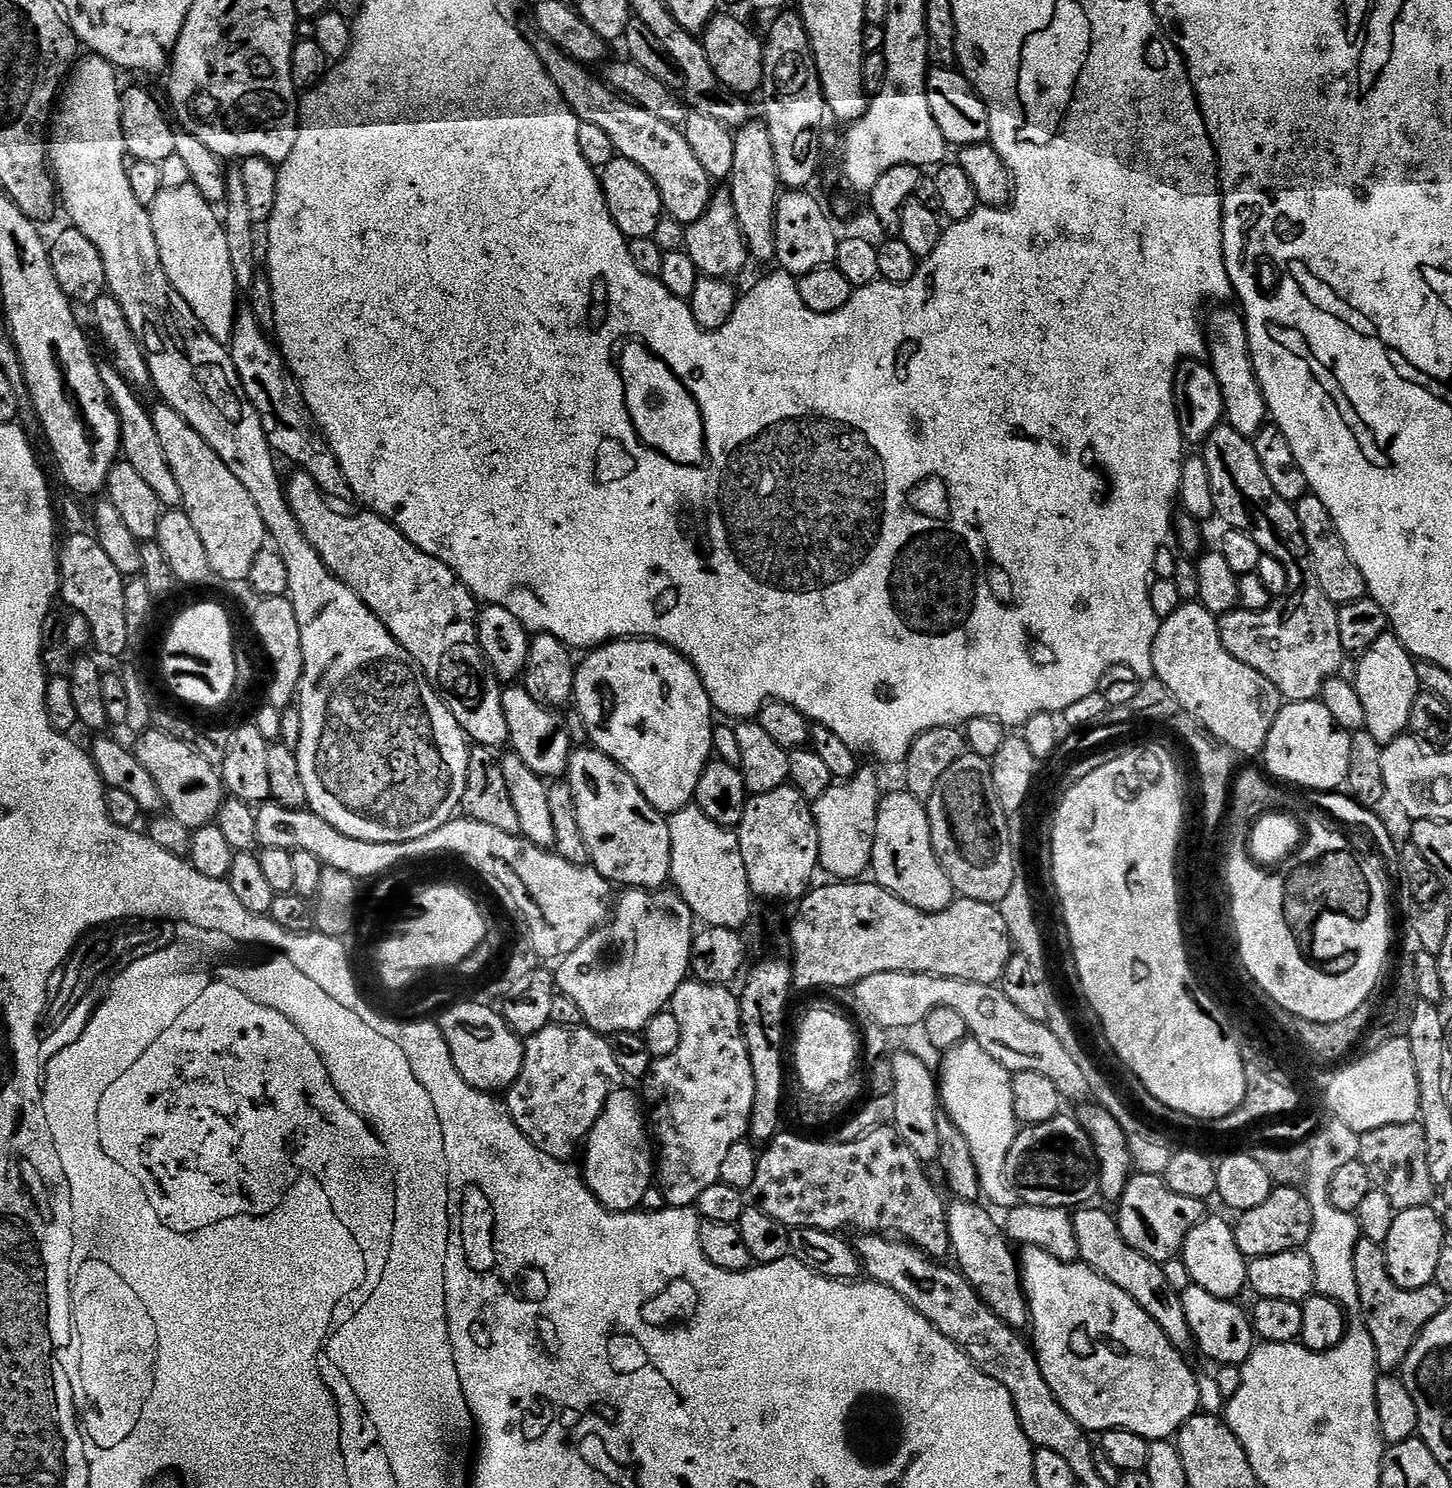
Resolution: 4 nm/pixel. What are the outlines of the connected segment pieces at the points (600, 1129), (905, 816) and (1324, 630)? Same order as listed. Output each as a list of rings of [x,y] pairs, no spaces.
[[[621,1086],[610,1094],[583,1152],[584,1183],[603,1208],[612,1212],[635,1212],[643,1205],[640,1203],[647,1198],[648,1187],[654,1184],[654,1148],[646,1127],[646,1112],[637,1093],[635,1096],[627,1086]]]
[[[899,790],[883,797],[878,810],[876,837],[870,869],[875,883],[883,886],[902,902],[923,912],[941,912],[952,905],[954,893],[946,870],[938,862],[930,838],[930,818],[927,807],[908,791]]]
[[[1288,584],[1288,591],[1283,596],[1273,599],[1268,608],[1257,612],[1227,612],[1225,616],[1219,617],[1219,622],[1218,634],[1222,638],[1222,646],[1226,646],[1226,650],[1234,654],[1234,658],[1238,658],[1238,662],[1246,662],[1250,670],[1258,670],[1262,678],[1274,682],[1281,697],[1288,702],[1310,702],[1317,699],[1324,689],[1325,682],[1330,677],[1338,676],[1339,667],[1346,657],[1338,632],[1337,605],[1332,604],[1326,594],[1322,594],[1320,584],[1316,592],[1312,592],[1308,584],[1304,584],[1304,588],[1300,588],[1300,584]]]

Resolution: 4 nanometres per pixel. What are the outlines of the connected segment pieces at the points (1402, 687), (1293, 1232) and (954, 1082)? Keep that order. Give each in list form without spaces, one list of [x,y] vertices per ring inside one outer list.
[[[1391,634],[1380,636],[1358,661],[1355,686],[1364,711],[1363,727],[1381,746],[1394,742],[1408,732],[1410,710],[1414,707],[1414,698],[1422,690],[1416,673],[1417,661],[1404,649],[1400,639]]]
[[[1273,1187],[1270,1198],[1266,1198],[1262,1206],[1254,1206],[1254,1210],[1239,1213],[1237,1220],[1240,1221],[1235,1221],[1234,1231],[1238,1250],[1242,1250],[1242,1254],[1249,1258],[1303,1249],[1312,1229],[1310,1202],[1300,1188]]]
[[[966,1038],[960,1044],[955,1044],[943,1053],[944,1060],[938,1067],[938,1091],[940,1094],[940,1103],[943,1111],[948,1113],[948,1117],[954,1121],[962,1130],[966,1142],[970,1146],[970,1154],[974,1158],[974,1166],[978,1166],[978,1174],[982,1178],[988,1176],[1003,1177],[1006,1170],[1006,1154],[1010,1154],[1010,1146],[1014,1146],[1014,1138],[1018,1131],[1018,1121],[1014,1114],[1014,1090],[1012,1089],[1013,1073],[1006,1069],[982,1046],[978,1046],[976,1041]]]

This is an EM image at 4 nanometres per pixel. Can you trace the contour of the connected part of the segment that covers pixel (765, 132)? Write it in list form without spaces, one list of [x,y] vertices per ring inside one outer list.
[[[753,118],[735,133],[734,170],[726,181],[732,194],[732,205],[738,218],[738,226],[744,235],[751,259],[775,261],[776,258],[776,204],[782,195],[782,185],[778,178],[778,162],[774,162],[774,142],[770,142],[770,130],[763,119]]]

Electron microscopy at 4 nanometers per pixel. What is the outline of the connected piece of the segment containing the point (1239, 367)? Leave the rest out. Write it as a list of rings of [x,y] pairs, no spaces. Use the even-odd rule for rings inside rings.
[[[1220,306],[1217,307],[1220,308],[1217,312],[1207,313],[1206,360],[1212,365],[1214,378],[1218,378],[1218,386],[1222,386],[1224,420],[1231,428],[1238,430],[1238,434],[1255,438],[1269,419],[1268,407],[1254,374],[1248,345],[1248,327],[1244,324],[1243,315],[1235,307],[1228,307],[1232,306]]]

